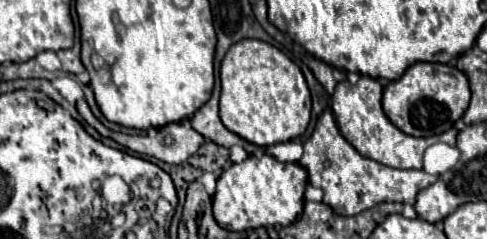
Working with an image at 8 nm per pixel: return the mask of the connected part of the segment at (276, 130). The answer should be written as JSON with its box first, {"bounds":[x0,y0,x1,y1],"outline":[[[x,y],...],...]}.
{"bounds":[221,39,311,145],"outline":[[[243,39],[221,61],[221,121],[253,145],[275,145],[305,133],[311,119],[311,93],[301,69],[277,47]]]}

